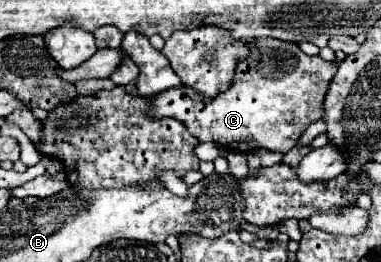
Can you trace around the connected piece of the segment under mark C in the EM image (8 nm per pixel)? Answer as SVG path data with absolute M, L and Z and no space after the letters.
M257 38L251 44L251 54L237 62L237 70L231 80L231 86L223 94L219 94L211 102L203 102L203 96L199 92L187 86L177 86L171 90L163 90L163 94L155 94L153 98L147 98L149 102L147 114L151 118L175 118L183 122L199 142L215 142L225 150L251 152L255 148L265 148L285 154L297 144L297 140L311 122L323 118L325 94L329 90L335 72L337 72L335 64L325 62L319 56L307 56L293 42L281 42L275 38Z

